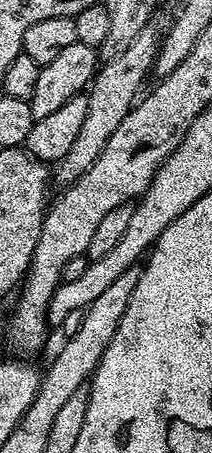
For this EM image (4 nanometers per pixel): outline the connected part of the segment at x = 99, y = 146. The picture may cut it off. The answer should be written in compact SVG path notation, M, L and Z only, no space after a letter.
M152 20L147 26L140 28L140 36L136 36L136 40L132 40L132 44L124 48L124 52L105 59L99 65L98 73L88 87L88 116L84 116L84 125L76 135L72 148L68 148L68 156L64 156L53 167L52 174L57 181L58 178L62 184L76 181L84 176L84 172L88 172L88 168L92 168L100 152L104 152L104 144L108 144L112 132L120 128L120 120L124 120L124 116L128 116L128 112L135 106L139 97L138 89L141 88L146 74L148 78L151 73L154 55L158 53L163 34L163 27L158 27L157 21Z

